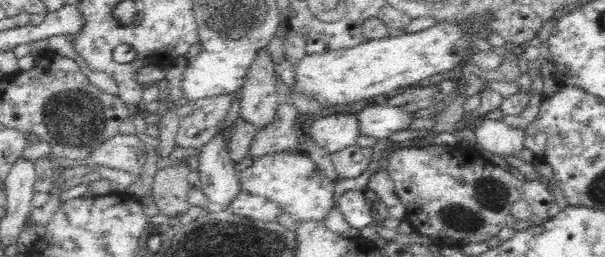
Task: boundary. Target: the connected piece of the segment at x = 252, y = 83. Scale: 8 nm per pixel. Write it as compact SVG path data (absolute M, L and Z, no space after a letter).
M268 48L259 49L249 67L246 81L239 94L239 117L256 126L256 131L267 126L276 113L281 98L276 92L276 72Z

